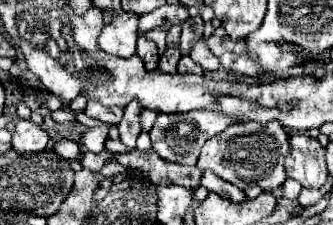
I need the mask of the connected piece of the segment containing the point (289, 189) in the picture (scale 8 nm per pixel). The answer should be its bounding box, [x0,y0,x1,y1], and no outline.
[282,178,302,200]

